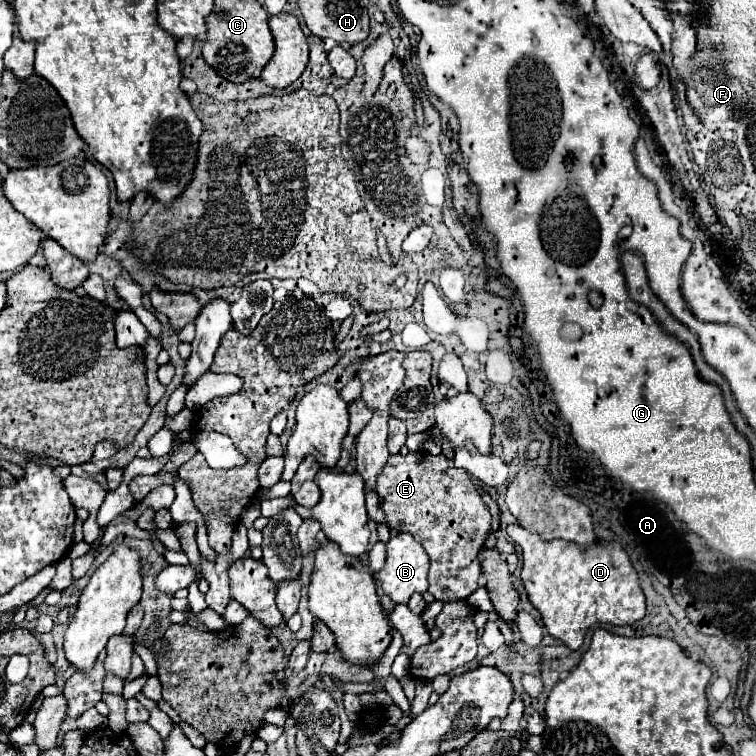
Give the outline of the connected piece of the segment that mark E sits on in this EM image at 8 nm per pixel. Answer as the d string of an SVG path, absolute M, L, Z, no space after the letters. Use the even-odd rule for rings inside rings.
M427 451L407 453L407 455L391 455L383 473L377 479L379 505L387 515L387 525L397 529L399 533L411 533L425 549L431 559L429 569L429 593L437 601L463 601L473 591L477 591L477 579L481 575L479 551L485 545L485 539L491 531L491 513L483 503L477 487L471 483L469 475L463 469L457 469L453 461L445 455L431 455Z

